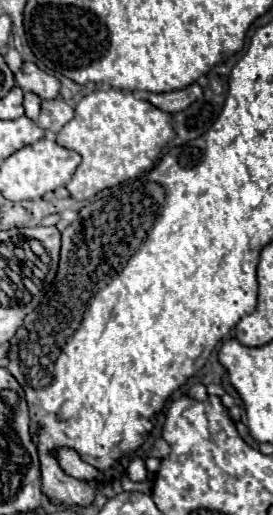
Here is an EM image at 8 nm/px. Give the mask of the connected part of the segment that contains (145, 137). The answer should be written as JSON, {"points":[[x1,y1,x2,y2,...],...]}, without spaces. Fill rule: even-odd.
{"points":[[110,88,110,90,96,90,88,96,84,96,80,100,80,104,76,106,74,118,56,136,56,142,60,146,70,148,82,156,80,166,76,168,72,180,66,184,70,196,76,200,88,200,104,188,112,188,124,180,130,180,142,172,148,172,156,164,160,150,174,136,176,136,176,132,172,128,172,116,168,112,162,112,160,108,156,108,154,104,150,104,144,98,136,98,132,92]]}

